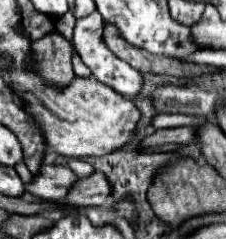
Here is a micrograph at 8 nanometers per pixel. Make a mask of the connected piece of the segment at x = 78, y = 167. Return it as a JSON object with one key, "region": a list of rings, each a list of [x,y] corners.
{"region":[[[73,159],[73,161],[69,163],[69,167],[73,169],[73,173],[75,173],[77,177],[89,177],[89,175],[93,173],[93,167],[91,167],[89,163],[85,163],[85,161],[79,161],[79,159]]]}

